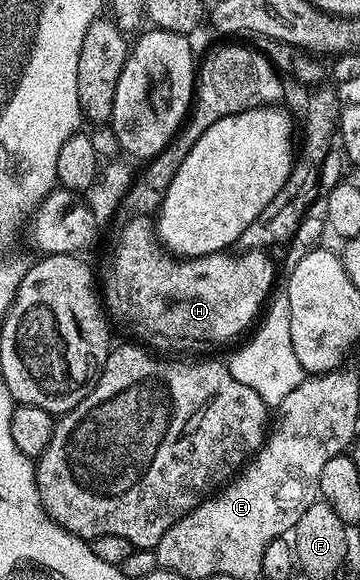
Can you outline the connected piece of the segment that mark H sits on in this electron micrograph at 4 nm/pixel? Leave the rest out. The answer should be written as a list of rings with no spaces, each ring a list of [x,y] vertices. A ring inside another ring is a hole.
[[[133,216],[122,223],[123,229],[115,240],[115,253],[111,256],[111,281],[107,284],[107,296],[105,292],[105,304],[112,317],[115,315],[117,319],[151,336],[180,340],[183,344],[227,344],[256,323],[276,287],[275,264],[267,257],[266,251],[247,250],[243,252],[244,256],[234,256],[234,251],[224,250],[208,256],[179,259],[161,247],[157,224],[151,216]]]

